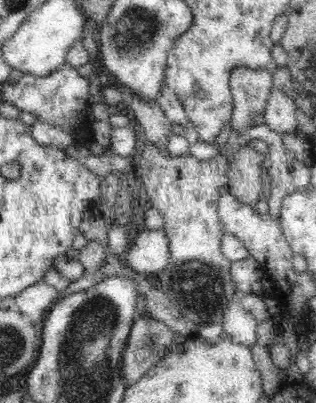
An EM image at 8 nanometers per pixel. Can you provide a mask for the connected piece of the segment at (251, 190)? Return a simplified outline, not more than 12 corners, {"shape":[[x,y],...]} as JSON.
{"shape":[[246,143],[227,158],[230,193],[263,198],[259,152]]}

